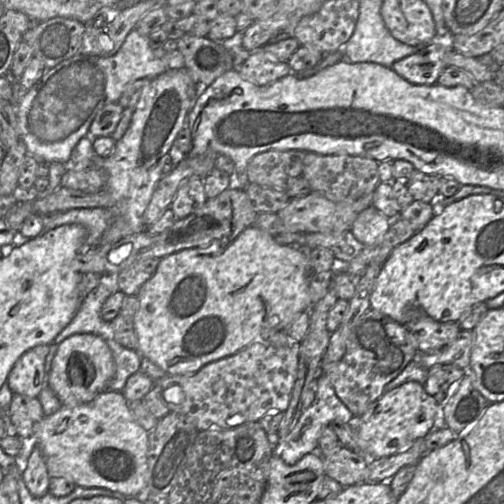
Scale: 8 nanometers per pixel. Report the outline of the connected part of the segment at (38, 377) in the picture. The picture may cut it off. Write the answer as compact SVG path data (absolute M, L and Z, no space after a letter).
M38 345L25 352L11 369L7 384L14 394L37 397L47 384L45 360L50 345Z

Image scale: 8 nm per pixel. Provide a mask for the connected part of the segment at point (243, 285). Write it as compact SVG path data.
M255 225L244 229L236 239L228 244L222 244L221 241L214 240L203 247L183 249L165 256L160 259L153 276L141 286L136 295L139 301L139 307L134 316L134 330L138 339L137 352L158 365L168 375L183 375L193 374L204 365L233 355L253 342L266 340L273 333L285 330L302 312L309 312L311 309L308 272L309 260L301 246L278 244L270 234Z

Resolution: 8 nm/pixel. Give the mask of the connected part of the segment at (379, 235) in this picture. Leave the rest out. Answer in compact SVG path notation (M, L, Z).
M370 206L359 213L350 231L360 243L372 246L382 240L390 224L390 219Z

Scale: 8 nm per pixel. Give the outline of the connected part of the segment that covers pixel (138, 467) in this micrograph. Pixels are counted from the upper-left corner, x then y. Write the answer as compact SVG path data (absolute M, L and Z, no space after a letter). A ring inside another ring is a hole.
M105 390L92 401L76 406L63 406L54 414L45 416L36 424L34 434L38 441L50 477L63 477L77 486L105 488L128 497L137 497L146 487L148 469L148 431L133 415L122 392Z

